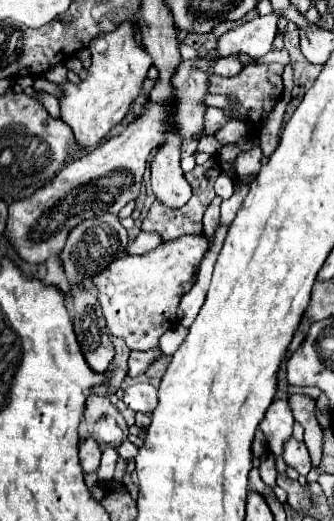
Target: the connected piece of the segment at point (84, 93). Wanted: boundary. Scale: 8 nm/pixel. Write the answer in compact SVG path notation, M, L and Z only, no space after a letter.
M124 21L124 25L120 25L120 29L114 29L112 33L100 33L100 37L92 41L90 51L92 65L88 69L88 77L80 85L68 80L64 64L48 69L46 79L64 87L64 99L60 101L62 121L72 127L74 137L80 145L94 149L106 139L110 129L126 117L130 105L142 93L148 69L152 67L152 57L148 57L148 51L138 45L136 29L132 29L128 21Z

